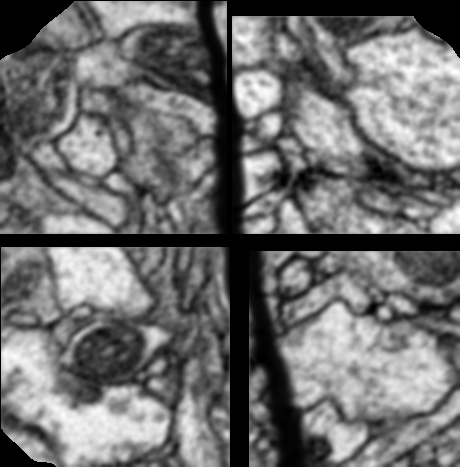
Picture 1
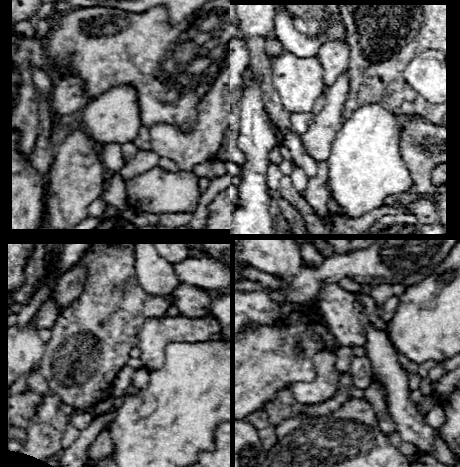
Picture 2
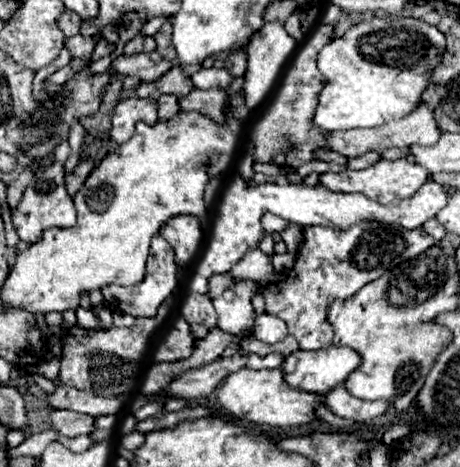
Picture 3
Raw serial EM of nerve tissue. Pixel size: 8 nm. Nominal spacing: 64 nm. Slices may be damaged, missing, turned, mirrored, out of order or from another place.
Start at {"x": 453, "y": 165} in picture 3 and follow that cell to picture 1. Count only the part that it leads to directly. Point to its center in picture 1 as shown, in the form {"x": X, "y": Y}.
{"x": 48, "y": 161}

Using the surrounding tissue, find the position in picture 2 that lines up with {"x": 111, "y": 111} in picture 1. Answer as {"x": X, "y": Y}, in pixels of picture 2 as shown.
{"x": 260, "y": 63}

